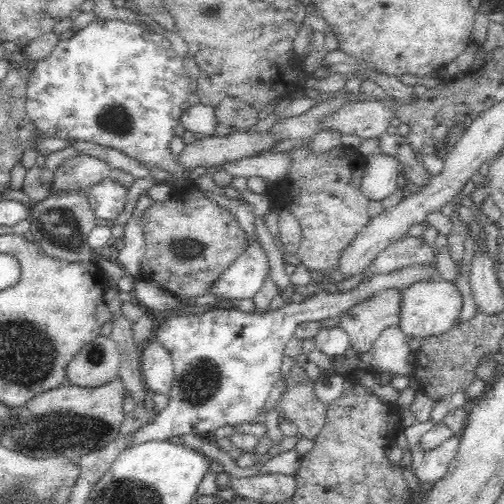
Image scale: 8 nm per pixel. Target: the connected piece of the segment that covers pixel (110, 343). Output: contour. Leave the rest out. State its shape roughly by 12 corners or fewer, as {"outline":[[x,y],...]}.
{"outline":[[100,335],[68,364],[67,384],[102,386],[118,377],[116,341]]}

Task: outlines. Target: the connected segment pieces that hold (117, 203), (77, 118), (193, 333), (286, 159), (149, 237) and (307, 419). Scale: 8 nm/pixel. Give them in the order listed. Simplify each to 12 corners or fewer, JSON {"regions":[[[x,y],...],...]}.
{"regions":[[[111,177],[95,184],[88,202],[96,218],[115,220],[127,189]],[[92,20],[36,62],[25,109],[188,179],[168,148],[191,93],[142,24]],[[372,275],[258,314],[173,316],[168,406],[125,448],[253,422],[297,324],[439,277]],[[284,151],[264,153],[221,170],[235,181],[260,176],[275,183],[287,173],[292,157]],[[203,192],[153,202],[139,277],[202,296],[248,246]],[[306,380],[277,402],[280,421],[313,440],[326,424],[328,405]]]}

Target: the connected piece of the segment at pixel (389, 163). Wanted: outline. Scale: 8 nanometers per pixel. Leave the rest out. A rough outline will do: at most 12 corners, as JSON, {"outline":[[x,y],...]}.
{"outline":[[369,155],[361,191],[368,200],[384,200],[402,172],[396,158]]}

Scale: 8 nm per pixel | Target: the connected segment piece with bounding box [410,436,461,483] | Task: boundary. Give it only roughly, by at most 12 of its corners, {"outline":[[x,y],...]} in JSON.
{"outline":[[453,436],[432,450],[414,446],[413,476],[435,483],[448,472],[460,439]]}

